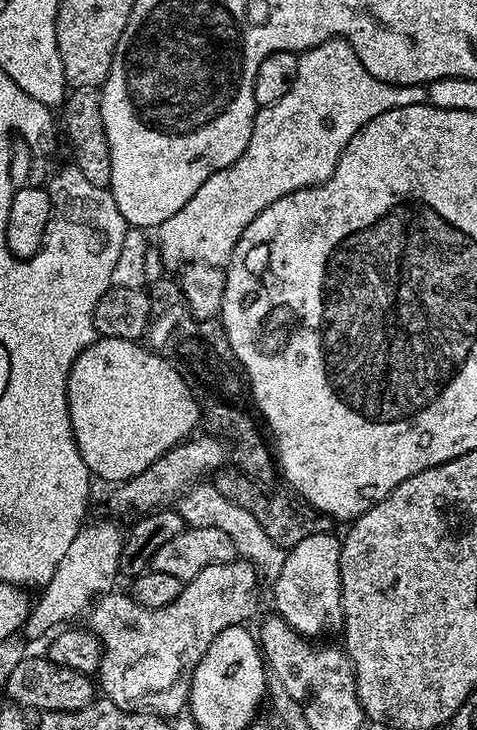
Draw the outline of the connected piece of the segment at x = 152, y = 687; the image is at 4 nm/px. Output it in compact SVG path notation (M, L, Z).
M237 558L226 564L206 566L206 570L185 583L170 606L147 608L119 590L99 597L91 605L86 621L104 648L98 673L99 691L119 708L164 710L160 708L166 707L172 691L185 683L210 642L230 626L249 623L247 620L256 612L260 584L256 565Z

